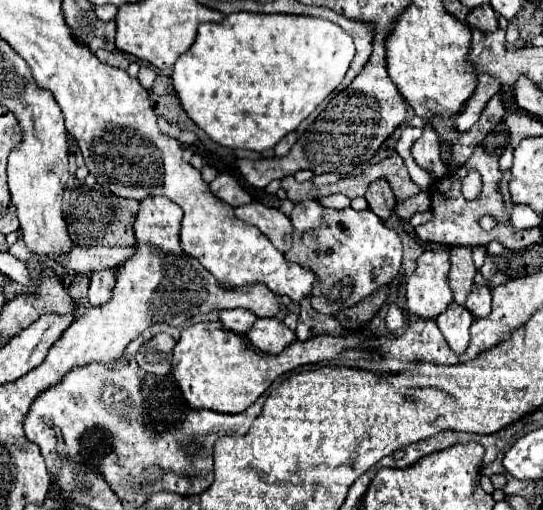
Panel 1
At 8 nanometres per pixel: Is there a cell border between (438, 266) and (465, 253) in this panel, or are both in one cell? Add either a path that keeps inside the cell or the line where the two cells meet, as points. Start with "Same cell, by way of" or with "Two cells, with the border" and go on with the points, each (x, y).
Two cells, with the border (449, 249), (450, 271), (448, 272), (447, 279), (448, 286), (450, 287), (450, 290), (452, 290), (453, 292), (453, 301)

